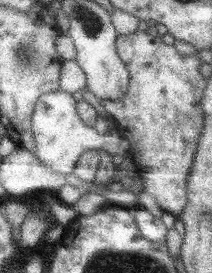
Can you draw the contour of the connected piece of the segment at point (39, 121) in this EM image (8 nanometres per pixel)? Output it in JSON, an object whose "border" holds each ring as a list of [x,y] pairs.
{"border":[[[61,89],[50,92],[39,100],[33,116],[33,129],[37,140],[36,156],[60,174],[71,173],[78,157],[87,150],[103,149],[108,153],[127,156],[129,142],[116,129],[111,134],[98,134],[94,127],[86,126],[76,112],[76,103],[72,93]]]}

